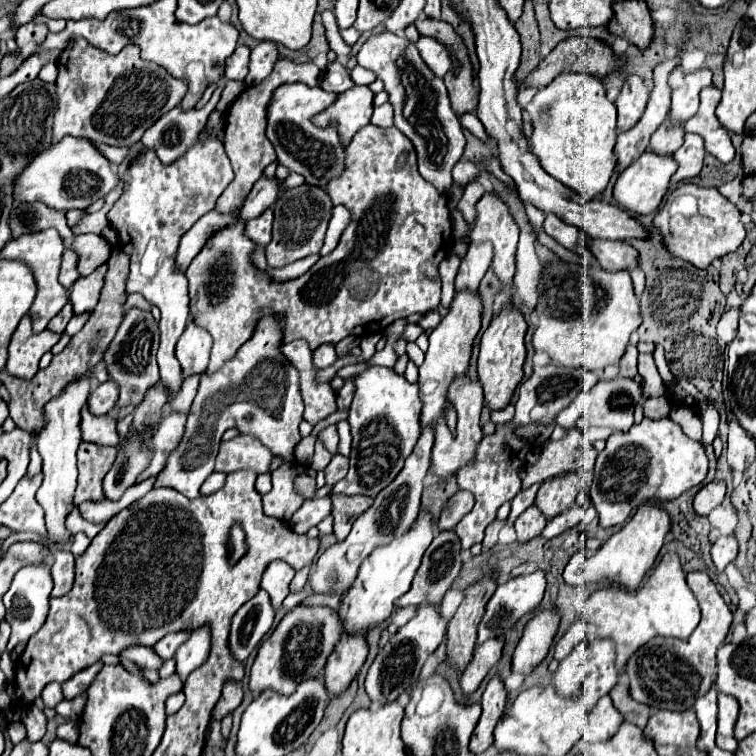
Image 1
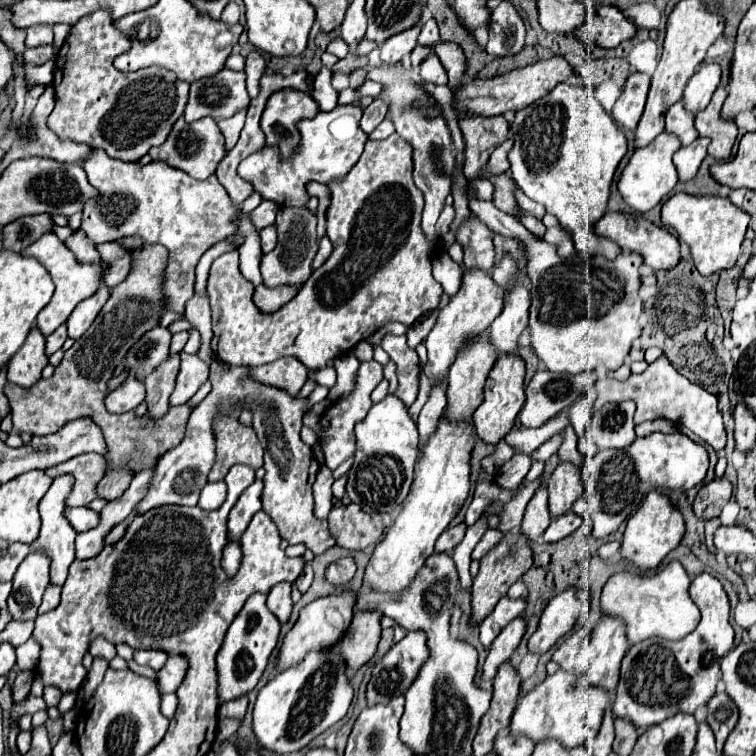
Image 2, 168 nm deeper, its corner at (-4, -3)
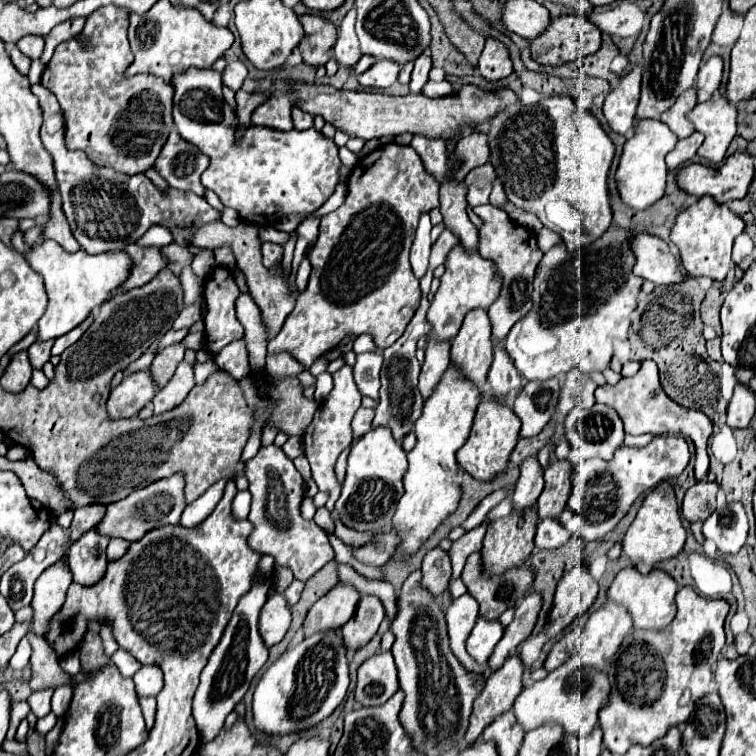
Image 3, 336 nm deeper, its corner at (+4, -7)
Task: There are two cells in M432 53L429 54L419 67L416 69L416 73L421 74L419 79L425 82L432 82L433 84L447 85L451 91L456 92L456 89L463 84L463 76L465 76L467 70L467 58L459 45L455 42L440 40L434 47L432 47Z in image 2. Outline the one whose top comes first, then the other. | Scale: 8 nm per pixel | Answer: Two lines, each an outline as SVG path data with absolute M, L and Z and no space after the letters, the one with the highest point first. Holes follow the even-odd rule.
M440 40L434 47L432 53L436 54L441 60L448 74L448 87L451 91L456 92L456 89L463 84L463 76L467 70L467 58L459 45L455 42Z
M429 54L419 67L416 69L416 73L421 74L418 76L419 79L424 80L425 82L432 82L433 84L447 85L448 84L448 74L445 70L441 60L436 54Z

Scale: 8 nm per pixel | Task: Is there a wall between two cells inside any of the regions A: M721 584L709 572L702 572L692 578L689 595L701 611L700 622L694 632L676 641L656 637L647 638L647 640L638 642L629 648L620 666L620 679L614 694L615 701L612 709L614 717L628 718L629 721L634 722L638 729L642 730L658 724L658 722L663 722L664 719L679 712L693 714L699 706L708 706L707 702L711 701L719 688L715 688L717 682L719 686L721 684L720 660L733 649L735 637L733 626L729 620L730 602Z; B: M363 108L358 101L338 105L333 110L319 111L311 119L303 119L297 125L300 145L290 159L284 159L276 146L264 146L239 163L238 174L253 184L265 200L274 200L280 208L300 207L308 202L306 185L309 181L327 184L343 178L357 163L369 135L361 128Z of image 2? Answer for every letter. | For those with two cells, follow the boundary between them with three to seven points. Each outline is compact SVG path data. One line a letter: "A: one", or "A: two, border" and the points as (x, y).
A: one
B: one

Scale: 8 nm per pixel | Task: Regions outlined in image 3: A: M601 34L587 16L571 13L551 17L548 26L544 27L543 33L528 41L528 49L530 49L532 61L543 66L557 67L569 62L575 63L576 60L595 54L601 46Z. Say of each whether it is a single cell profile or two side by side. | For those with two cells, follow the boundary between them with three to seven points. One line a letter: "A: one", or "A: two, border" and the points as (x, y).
A: one

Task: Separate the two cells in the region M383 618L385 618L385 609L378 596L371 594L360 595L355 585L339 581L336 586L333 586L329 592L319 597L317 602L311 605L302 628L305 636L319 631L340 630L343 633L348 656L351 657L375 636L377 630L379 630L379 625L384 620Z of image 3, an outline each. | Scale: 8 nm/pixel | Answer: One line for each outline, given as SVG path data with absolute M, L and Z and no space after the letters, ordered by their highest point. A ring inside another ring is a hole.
M339 581L311 605L302 626L306 635L325 630L340 630L351 619L361 599L355 585Z
M361 595L351 619L340 629L348 656L370 642L385 618L385 609L378 596Z

